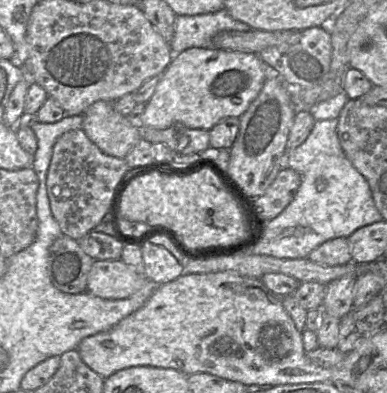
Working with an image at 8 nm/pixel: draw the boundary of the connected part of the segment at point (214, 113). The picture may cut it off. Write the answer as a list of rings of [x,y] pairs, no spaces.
[[[189,48],[174,57],[146,103],[144,127],[163,130],[174,124],[210,131],[228,117],[240,118],[259,95],[270,69],[258,54],[218,48]]]

